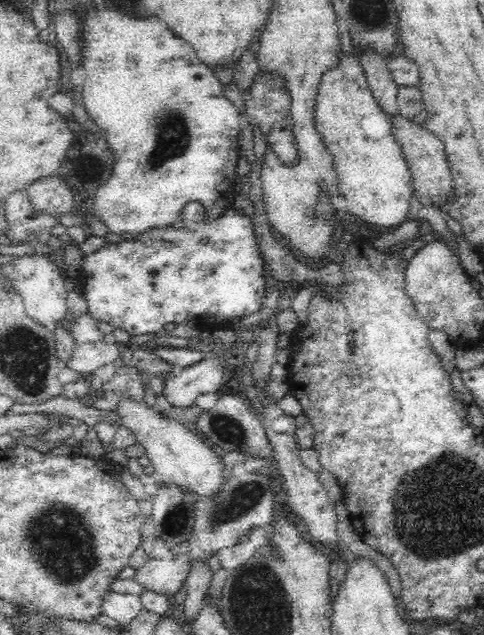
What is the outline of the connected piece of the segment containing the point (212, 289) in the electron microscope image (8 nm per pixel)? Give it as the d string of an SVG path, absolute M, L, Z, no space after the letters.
M192 201L174 224L165 230L149 229L139 234L137 242L107 243L83 259L83 272L79 276L85 280L83 296L87 311L95 320L121 328L130 336L163 330L169 322L189 323L209 331L223 320L247 317L261 308L266 300L264 259L257 248L254 223L247 215L237 214L230 208L209 221L203 206Z

